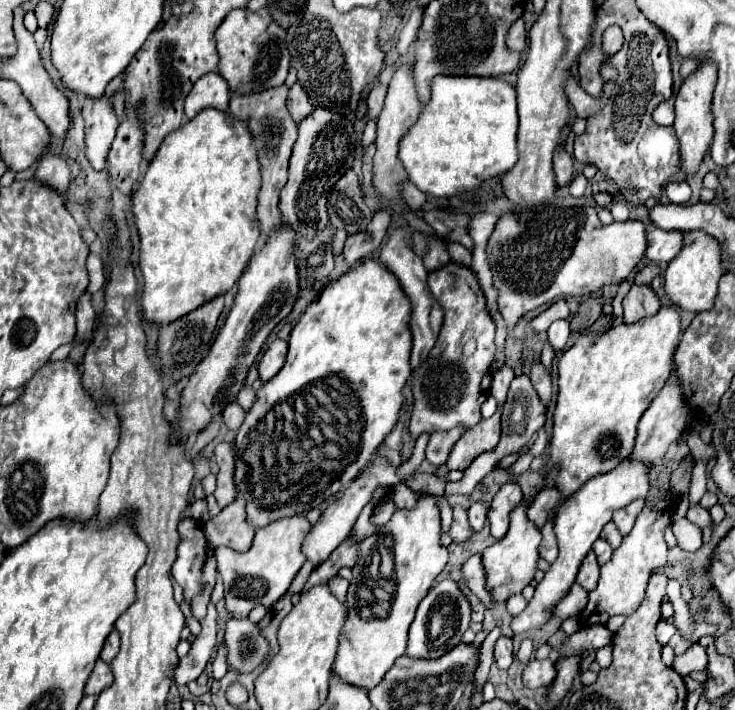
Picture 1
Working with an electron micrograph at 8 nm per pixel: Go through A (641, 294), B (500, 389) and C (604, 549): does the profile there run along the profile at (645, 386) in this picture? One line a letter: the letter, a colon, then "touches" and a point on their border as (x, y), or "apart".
A: touches (641, 318)
B: apart
C: apart

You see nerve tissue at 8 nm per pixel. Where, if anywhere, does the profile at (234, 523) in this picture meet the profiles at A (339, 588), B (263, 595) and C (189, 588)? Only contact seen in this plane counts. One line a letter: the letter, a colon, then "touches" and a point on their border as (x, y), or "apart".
A: apart
B: touches (236, 550)
C: touches (204, 533)

